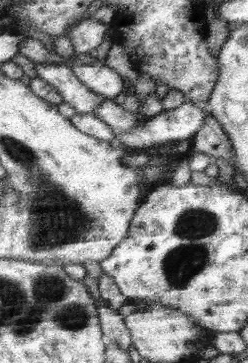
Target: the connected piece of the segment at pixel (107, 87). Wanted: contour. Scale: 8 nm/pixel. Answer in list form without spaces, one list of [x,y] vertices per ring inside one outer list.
[[[72,64],[78,78],[106,99],[116,98],[126,90],[126,81],[120,73],[106,64]]]

